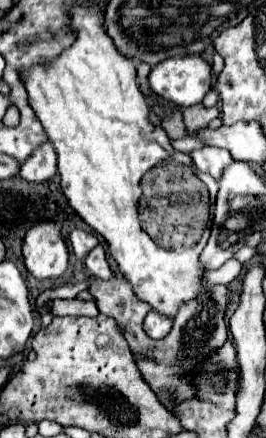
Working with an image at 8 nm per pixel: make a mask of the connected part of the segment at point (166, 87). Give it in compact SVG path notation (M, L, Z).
M200 56L168 58L156 64L148 76L154 94L180 108L200 104L210 86L210 64Z

